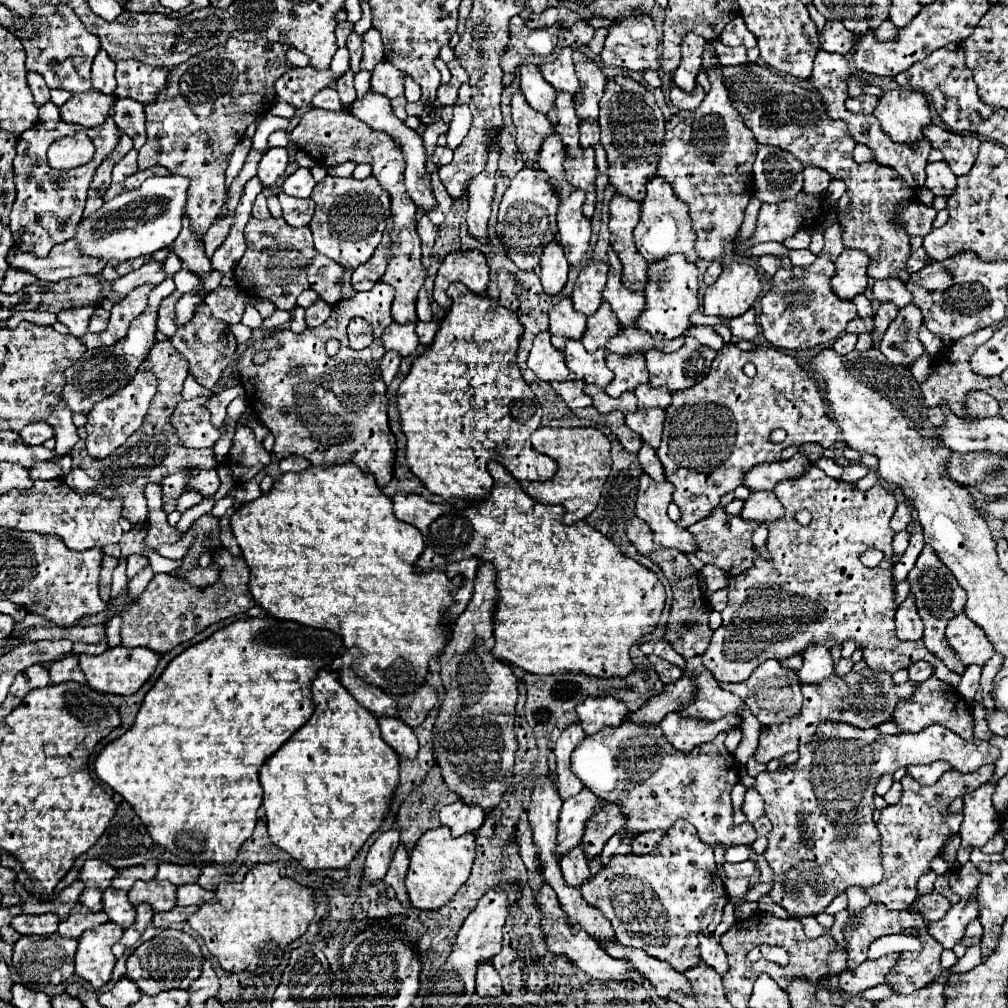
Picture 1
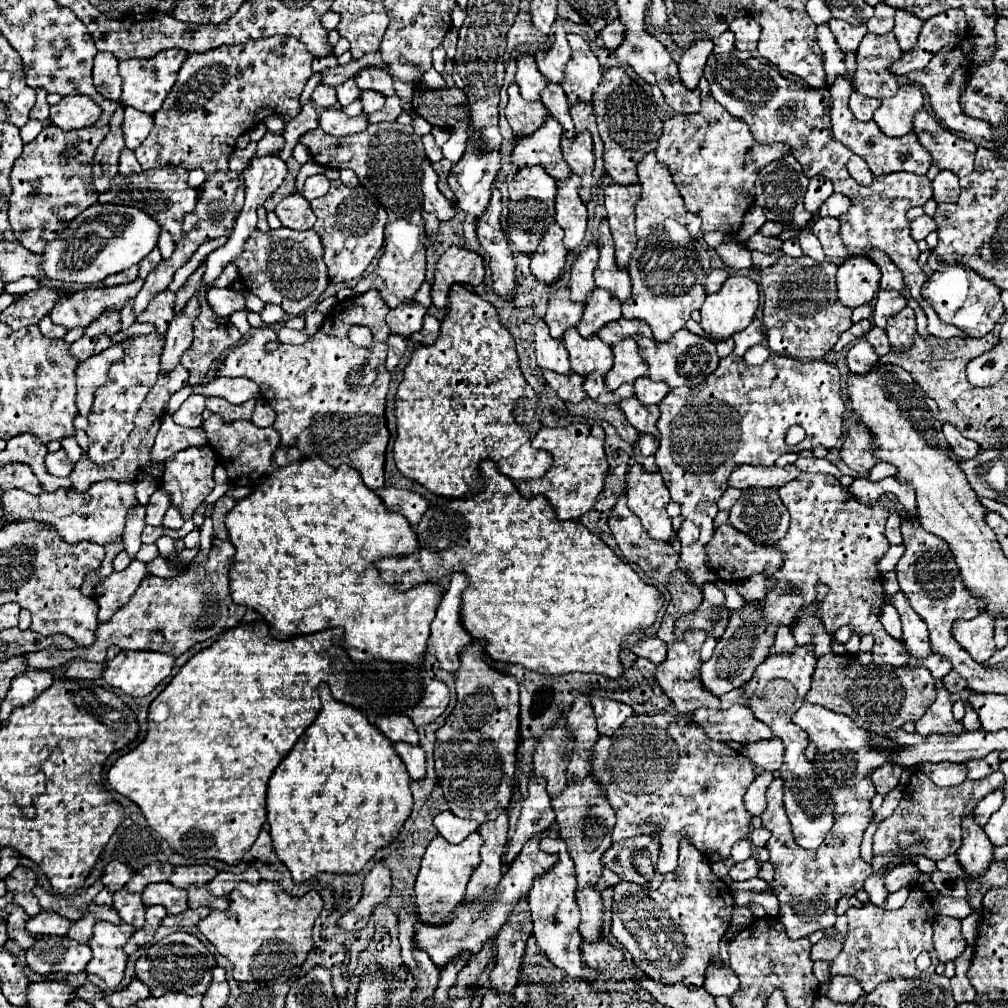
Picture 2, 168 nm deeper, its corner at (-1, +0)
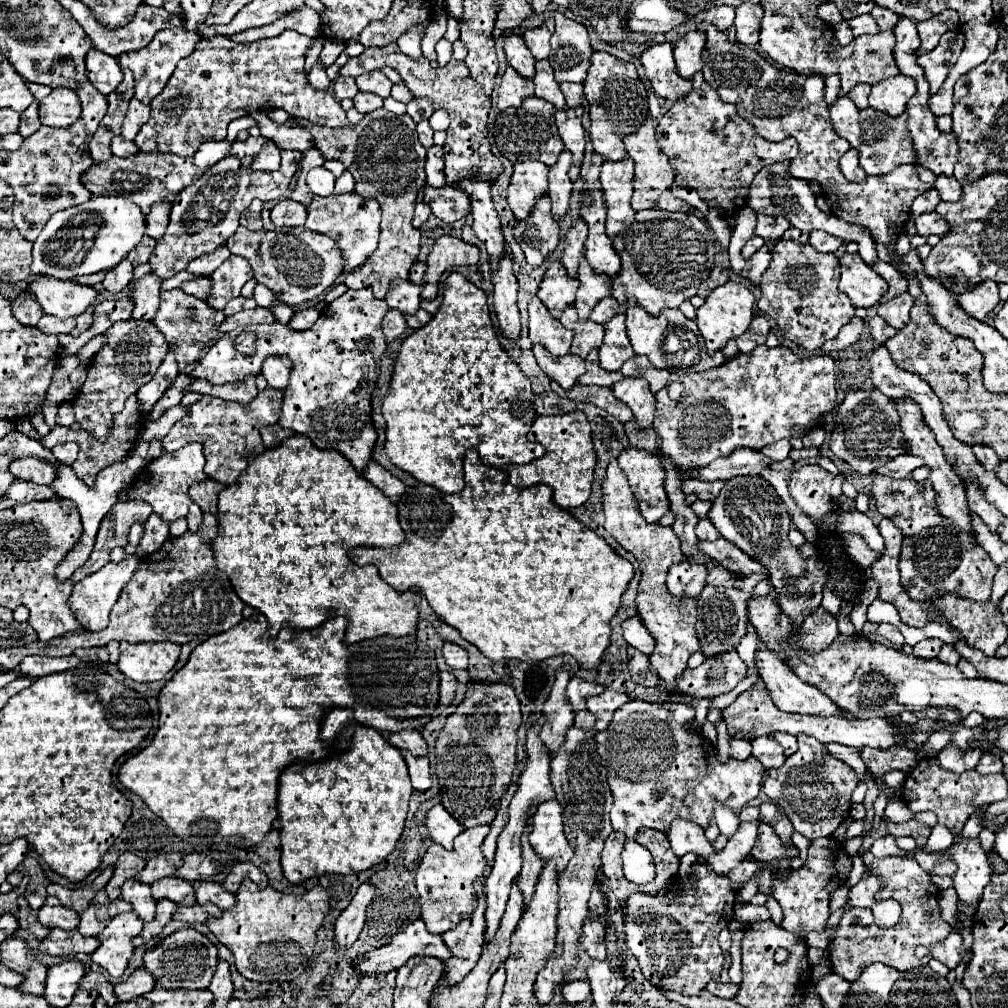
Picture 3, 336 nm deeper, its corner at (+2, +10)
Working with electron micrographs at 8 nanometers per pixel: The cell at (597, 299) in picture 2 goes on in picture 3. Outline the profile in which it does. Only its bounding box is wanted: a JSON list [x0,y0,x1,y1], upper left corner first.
[574,258,612,322]

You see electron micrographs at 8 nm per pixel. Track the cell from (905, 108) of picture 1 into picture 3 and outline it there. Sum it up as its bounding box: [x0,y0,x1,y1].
[870,74,916,116]

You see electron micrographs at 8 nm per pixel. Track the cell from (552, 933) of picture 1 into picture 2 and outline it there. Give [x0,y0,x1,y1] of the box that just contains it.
[527,836,597,982]

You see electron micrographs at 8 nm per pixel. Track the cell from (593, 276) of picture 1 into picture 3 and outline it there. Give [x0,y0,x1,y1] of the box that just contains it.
[562,220,588,278]

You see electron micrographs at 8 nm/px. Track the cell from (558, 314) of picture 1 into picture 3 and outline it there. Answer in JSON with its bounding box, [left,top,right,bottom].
[538,262,578,318]

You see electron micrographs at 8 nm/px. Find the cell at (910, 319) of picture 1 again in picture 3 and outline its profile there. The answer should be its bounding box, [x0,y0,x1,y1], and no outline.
[878,294,914,328]

